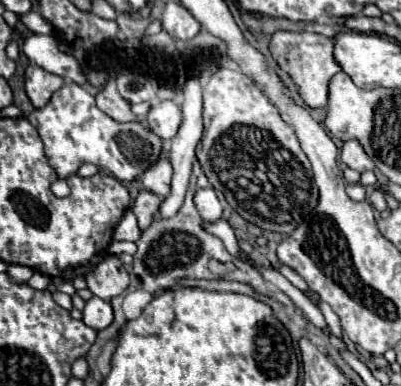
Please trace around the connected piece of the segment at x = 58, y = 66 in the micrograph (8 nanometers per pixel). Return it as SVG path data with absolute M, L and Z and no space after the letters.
M29 35L25 39L27 43L23 41L23 53L31 63L77 85L87 85L87 77L83 75L79 63L71 55L59 51L53 35Z

